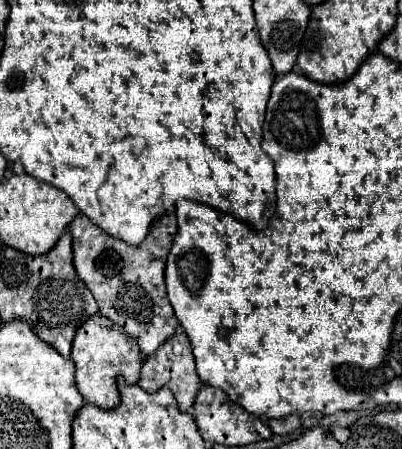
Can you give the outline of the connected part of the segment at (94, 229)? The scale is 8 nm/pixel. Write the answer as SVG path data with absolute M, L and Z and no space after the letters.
M84 214L76 216L70 224L70 232L74 236L74 266L88 290L92 290L100 306L100 314L120 324L132 338L136 338L146 356L152 356L162 346L162 342L178 332L180 326L172 304L168 302L164 284L166 258L176 230L176 216L164 214L152 224L148 238L144 238L140 246L128 246L104 234L104 230L92 224Z

